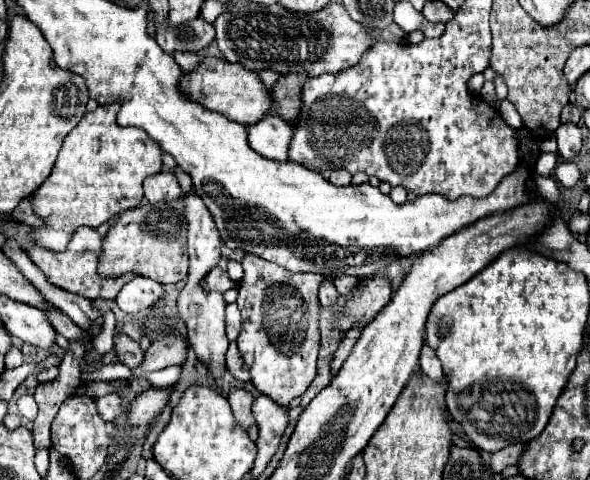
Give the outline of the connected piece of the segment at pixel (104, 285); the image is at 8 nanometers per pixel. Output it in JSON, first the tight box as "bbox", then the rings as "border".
{"bbox":[27,227,137,300],"border":[[[81,227],[69,239],[67,251],[55,253],[55,251],[49,251],[45,247],[31,245],[27,249],[27,255],[33,259],[33,263],[45,273],[49,283],[53,283],[55,287],[61,287],[65,291],[71,291],[71,293],[77,293],[77,295],[83,295],[83,297],[89,297],[89,299],[114,300],[121,287],[137,277],[137,275],[129,272],[118,278],[118,280],[107,280],[97,277],[97,261],[99,261],[99,255],[101,255],[101,241],[103,241],[103,237],[95,229]]]}

